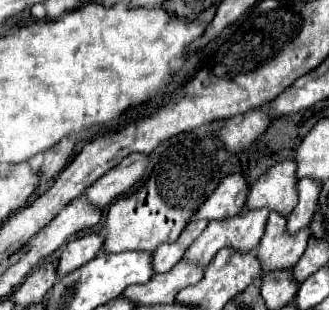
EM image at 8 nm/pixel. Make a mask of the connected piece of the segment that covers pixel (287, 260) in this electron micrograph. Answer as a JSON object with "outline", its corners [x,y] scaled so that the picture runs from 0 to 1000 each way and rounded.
{"outline":[[[818,687],[805,758],[781,797],[781,829],[805,874],[884,868],[921,823],[939,771],[939,732],[915,752],[872,752],[872,706],[848,687]]]}

